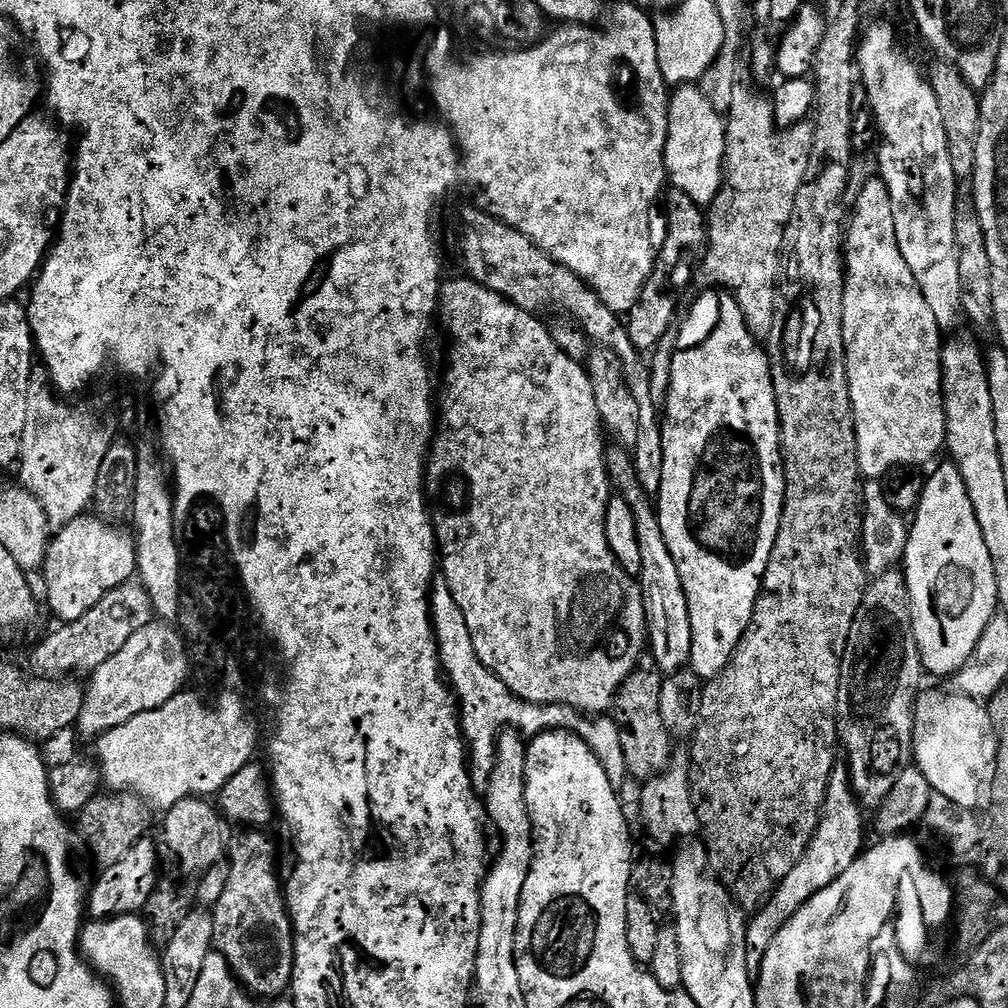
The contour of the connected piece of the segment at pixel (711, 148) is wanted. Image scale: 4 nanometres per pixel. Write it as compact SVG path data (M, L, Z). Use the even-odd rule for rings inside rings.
M680 86L669 99L668 118L664 156L667 179L675 191L690 194L694 203L711 206L724 183L725 117L714 110L699 87Z

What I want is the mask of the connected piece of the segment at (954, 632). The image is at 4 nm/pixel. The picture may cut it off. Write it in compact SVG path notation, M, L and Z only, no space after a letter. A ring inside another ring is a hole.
M946 462L936 473L927 477L920 503L914 511L916 521L911 521L908 530L908 545L904 551L902 571L908 590L910 605L910 627L914 648L920 651L920 660L928 672L936 676L955 677L974 654L990 618L997 615L1000 599L994 578L994 562L990 562L990 550L986 550L986 538L978 526L974 506L966 494L962 474L954 463Z

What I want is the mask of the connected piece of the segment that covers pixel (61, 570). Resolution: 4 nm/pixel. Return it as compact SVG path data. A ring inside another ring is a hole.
M83 514L70 522L51 537L44 555L42 573L44 584L48 587L48 608L57 616L57 621L69 624L86 610L98 604L110 590L119 584L129 583L137 575L136 569L136 541L131 531L123 532L120 526L109 522L95 514Z

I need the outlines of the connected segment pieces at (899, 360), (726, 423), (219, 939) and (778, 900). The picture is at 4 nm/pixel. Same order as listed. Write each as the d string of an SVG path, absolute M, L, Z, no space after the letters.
M873 178L866 185L852 213L844 246L843 342L852 417L856 423L856 460L865 477L883 478L892 468L924 466L945 447L942 331L900 252L891 200L882 179Z
M738 324L735 330L728 331L726 338L722 333L723 331L716 331L694 349L672 353L668 398L662 405L663 432L661 436L664 461L662 462L662 486L658 497L658 515L662 526L662 538L666 538L666 546L670 546L674 566L678 566L678 574L682 578L682 586L690 610L690 630L692 631L690 668L704 682L714 679L732 661L732 656L736 653L744 631L750 626L752 611L756 609L756 599L762 591L766 566L770 562L770 554L774 550L774 542L778 538L780 519L784 509L782 499L784 463L780 446L780 415L778 414L776 391L773 388L770 358L763 349L756 350L752 345L754 338L744 325Z
M240 830L240 833L238 833L228 844L226 855L228 860L232 863L230 866L230 880L226 882L225 892L220 899L214 903L214 907L211 909L210 913L212 915L212 920L220 920L220 924L228 924L228 920L232 920L232 924L240 924L240 928L214 928L213 942L215 951L223 952L228 963L232 965L233 976L240 981L241 985L243 985L253 997L280 998L289 991L292 982L292 967L296 961L296 942L292 930L292 918L288 914L288 901L285 893L282 891L282 876L280 880L279 874L276 873L276 844L262 831L264 830Z
M828 810L821 815L814 838L806 854L802 854L798 866L794 866L794 870L786 874L784 881L772 892L772 897L753 915L756 917L751 917L748 925L749 973L759 973L760 963L764 961L766 950L770 942L774 942L778 930L782 930L782 926L786 926L786 922L790 922L790 918L794 918L794 914L798 914L798 910L802 910L802 906L806 906L806 902L814 898L814 894L826 890L826 886L842 878L842 874L850 870L850 866L859 858L860 853L865 851L865 848L864 820L858 813Z

